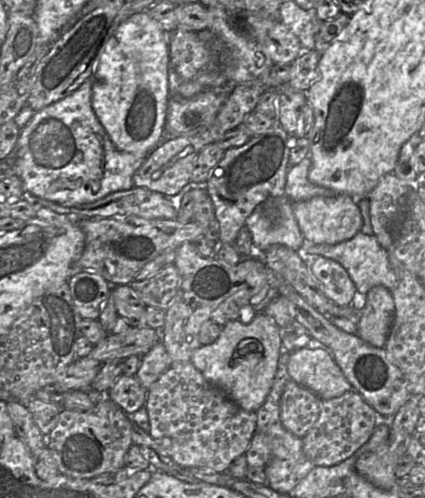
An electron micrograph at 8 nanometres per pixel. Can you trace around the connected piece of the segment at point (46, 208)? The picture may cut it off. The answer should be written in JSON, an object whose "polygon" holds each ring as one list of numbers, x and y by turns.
{"polygon":[[132,187,129,190,121,190,110,193,92,203,74,206,65,206,38,198,25,190,22,196,37,212,36,217,43,217,48,213,76,215,78,218,110,218,115,215,134,215,144,219,176,219,177,211,174,203,164,194,151,191,143,187]]}

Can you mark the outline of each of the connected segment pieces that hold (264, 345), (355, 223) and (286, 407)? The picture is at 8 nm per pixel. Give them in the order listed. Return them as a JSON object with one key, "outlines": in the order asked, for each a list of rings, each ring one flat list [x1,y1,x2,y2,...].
{"outlines":[[[263,311,248,312,225,324,216,341,201,345,190,362,240,408,256,412,271,389,281,351,280,328,276,323]],[[346,194,314,196,306,201,292,202,292,210,305,241,315,244,333,245,351,239,363,224,359,206]],[[290,379,280,399,280,420,283,427,303,438,316,422,321,402,314,392]]]}

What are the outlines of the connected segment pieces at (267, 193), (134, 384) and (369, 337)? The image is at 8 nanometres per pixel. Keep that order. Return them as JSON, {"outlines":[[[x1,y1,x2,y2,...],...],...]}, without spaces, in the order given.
{"outlines":[[[278,123,266,132,250,137,239,147,224,151,204,184,219,223,219,244,234,244,239,230,256,206,267,199,285,196,291,137]],[[122,374,105,395,129,416,145,405,147,391,135,376]],[[382,285,371,288,365,296,363,308,357,315,357,335,368,344,383,348,393,321,394,310,394,300,389,289]]]}

